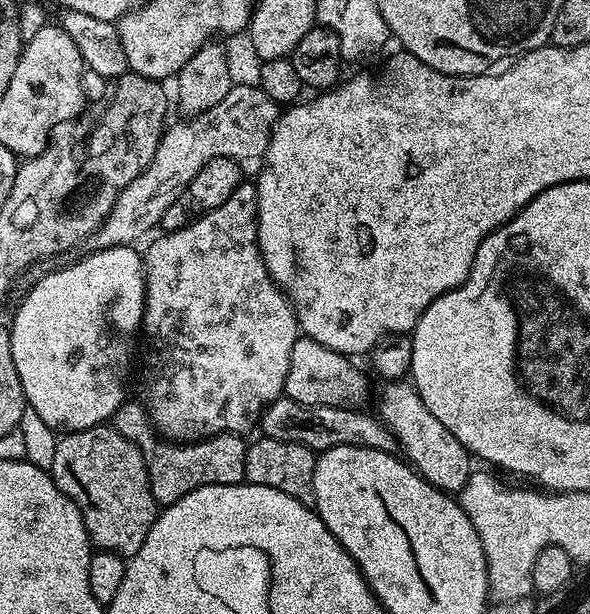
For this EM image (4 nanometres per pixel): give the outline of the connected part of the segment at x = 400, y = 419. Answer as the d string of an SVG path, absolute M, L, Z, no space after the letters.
M390 382L382 392L378 408L382 411L380 420L394 433L400 448L406 451L405 459L432 486L442 492L461 493L472 471L471 453L446 429L424 406L418 392L410 382Z

